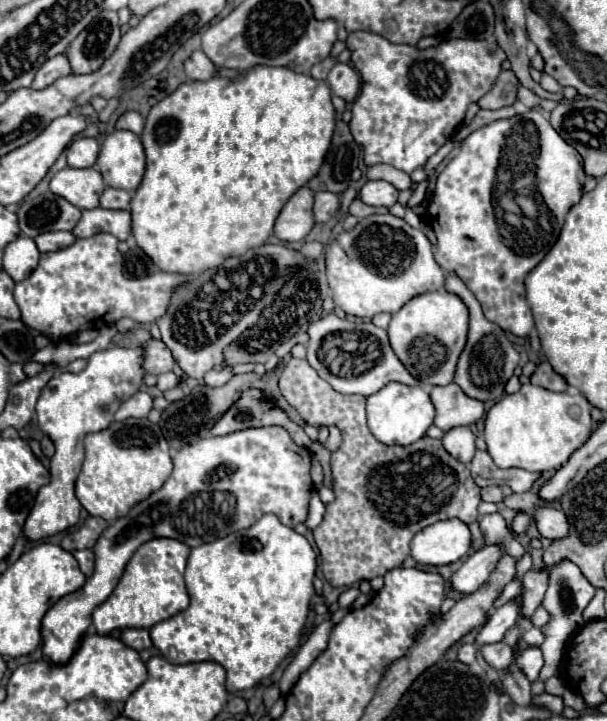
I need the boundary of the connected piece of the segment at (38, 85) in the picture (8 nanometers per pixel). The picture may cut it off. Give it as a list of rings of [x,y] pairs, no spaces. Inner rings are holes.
[[[56,55],[52,59],[48,59],[36,73],[34,81],[32,81],[32,89],[46,89],[48,85],[52,85],[56,79],[70,75],[70,65],[68,59],[64,55]]]

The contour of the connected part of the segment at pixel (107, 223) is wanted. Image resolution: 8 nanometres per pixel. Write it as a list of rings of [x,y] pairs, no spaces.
[[[102,207],[84,211],[72,233],[76,237],[90,237],[102,231],[114,235],[118,241],[126,241],[130,237],[130,211],[110,211]]]

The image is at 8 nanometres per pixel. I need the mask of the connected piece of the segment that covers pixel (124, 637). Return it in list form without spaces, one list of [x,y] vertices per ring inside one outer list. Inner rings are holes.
[[[124,629],[122,635],[120,635],[120,641],[126,643],[128,647],[136,649],[136,651],[142,651],[142,649],[152,647],[148,629]]]

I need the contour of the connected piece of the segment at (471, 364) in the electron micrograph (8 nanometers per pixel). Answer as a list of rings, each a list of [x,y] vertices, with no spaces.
[[[448,275],[446,277],[446,291],[456,293],[468,307],[470,311],[470,333],[468,333],[468,343],[466,349],[460,355],[458,361],[458,369],[456,369],[456,377],[454,383],[464,391],[464,395],[478,399],[478,401],[496,401],[504,395],[504,385],[508,383],[508,379],[512,377],[520,355],[514,349],[514,345],[508,341],[508,337],[504,335],[504,331],[496,325],[490,323],[484,313],[480,303],[476,301],[476,297],[470,293],[470,289],[464,285],[464,281],[456,275]]]

